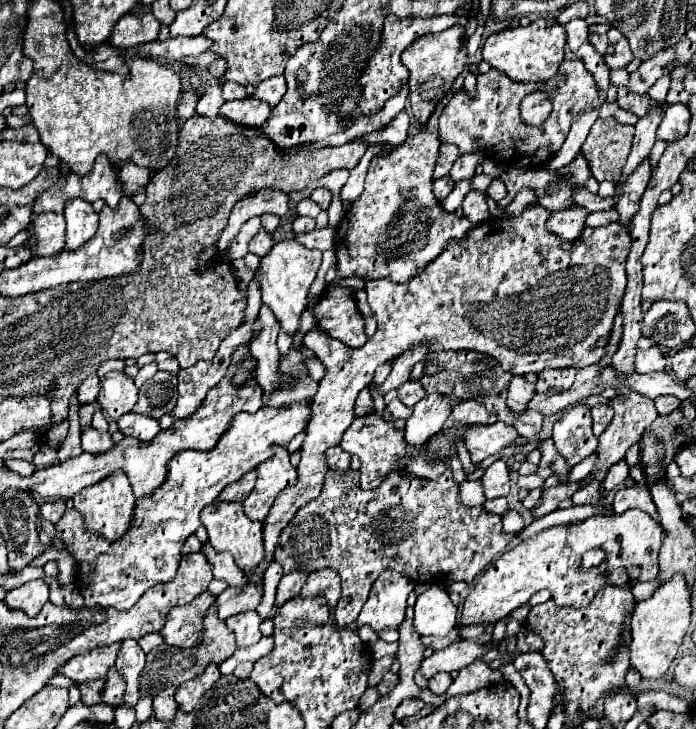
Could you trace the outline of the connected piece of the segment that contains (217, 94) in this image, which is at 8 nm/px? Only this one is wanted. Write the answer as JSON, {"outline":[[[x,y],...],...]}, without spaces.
{"outline":[[[213,84],[213,86],[209,86],[209,88],[201,94],[199,104],[197,104],[197,112],[199,112],[201,116],[213,118],[213,116],[219,114],[219,110],[221,110],[223,104],[225,104],[225,100],[223,100],[223,96],[221,96],[221,84]]]}

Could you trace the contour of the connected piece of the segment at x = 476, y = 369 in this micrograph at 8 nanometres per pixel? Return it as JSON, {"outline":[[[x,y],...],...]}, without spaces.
{"outline":[[[449,350],[449,352],[439,352],[441,356],[435,360],[425,360],[415,364],[415,368],[411,370],[411,378],[419,380],[425,388],[427,394],[443,394],[443,396],[451,396],[453,400],[477,400],[483,402],[485,408],[489,412],[493,412],[501,422],[515,426],[517,432],[527,438],[527,442],[537,442],[537,450],[541,452],[541,462],[539,466],[549,466],[553,470],[555,476],[559,476],[559,480],[567,480],[571,466],[565,464],[567,460],[563,456],[559,456],[553,440],[541,440],[539,438],[539,430],[541,430],[541,422],[543,415],[535,410],[528,409],[519,416],[515,416],[507,404],[505,404],[505,396],[507,396],[507,384],[511,380],[513,374],[507,374],[499,368],[499,362],[495,362],[491,356],[481,354],[481,352],[473,352],[473,350]]]}

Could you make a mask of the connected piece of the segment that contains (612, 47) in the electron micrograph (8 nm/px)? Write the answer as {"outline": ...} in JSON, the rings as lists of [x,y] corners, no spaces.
{"outline":[[[615,26],[609,28],[607,36],[609,36],[609,52],[605,56],[605,62],[611,68],[625,68],[633,60],[633,52],[629,48],[627,38],[623,34],[619,34],[619,30]]]}

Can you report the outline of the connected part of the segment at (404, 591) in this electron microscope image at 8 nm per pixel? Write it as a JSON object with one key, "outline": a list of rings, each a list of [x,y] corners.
{"outline":[[[383,572],[375,580],[367,602],[355,620],[355,626],[371,626],[375,632],[399,628],[405,618],[407,596],[413,592],[413,586],[415,584],[399,572]]]}

